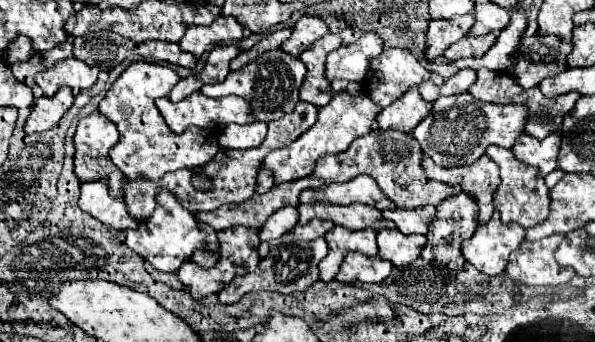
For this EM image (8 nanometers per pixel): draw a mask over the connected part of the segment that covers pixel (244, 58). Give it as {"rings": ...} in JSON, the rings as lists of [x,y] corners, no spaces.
{"rings":[[[255,46],[255,48],[251,48],[251,50],[247,50],[247,52],[241,52],[241,54],[231,62],[231,70],[239,70],[239,68],[247,66],[247,64],[249,64],[249,62],[253,62],[257,56],[259,56],[257,46]]]}

